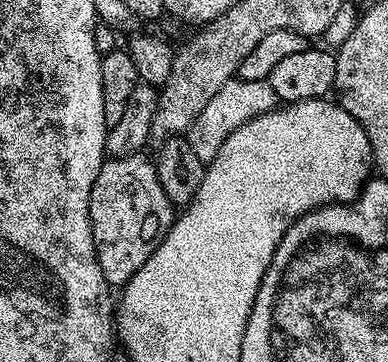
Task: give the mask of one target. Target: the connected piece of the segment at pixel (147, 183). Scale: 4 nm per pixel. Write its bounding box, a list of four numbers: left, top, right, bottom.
[89,152,177,288]

